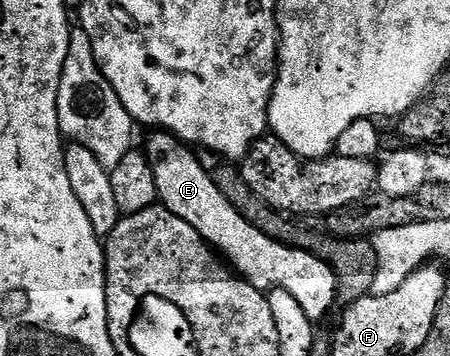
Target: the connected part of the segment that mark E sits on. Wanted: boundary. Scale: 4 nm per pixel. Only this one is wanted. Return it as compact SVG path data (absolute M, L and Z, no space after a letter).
M156 130L152 135L155 136L148 141L147 147L145 146L145 154L149 165L153 165L153 177L157 177L159 203L177 217L181 217L181 221L189 221L189 225L193 225L193 229L197 229L197 233L201 233L204 241L211 244L212 248L234 268L240 279L247 280L264 293L276 288L284 290L290 296L297 297L297 305L301 305L301 309L305 309L305 317L309 317L312 321L320 321L319 319L325 318L330 313L331 306L337 303L335 270L329 265L325 265L325 261L313 257L307 251L297 251L293 247L286 247L265 237L265 233L261 233L261 229L257 229L249 221L245 221L245 217L241 217L241 213L237 213L237 209L233 209L233 205L229 205L229 201L225 201L225 196L221 194L221 189L217 189L211 173L202 168L198 154L188 144L171 134L170 131Z

